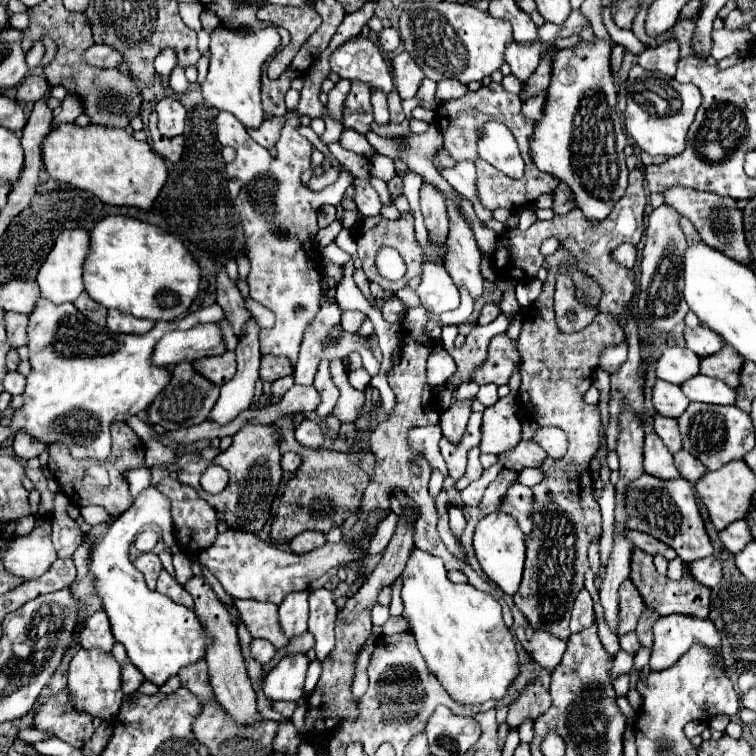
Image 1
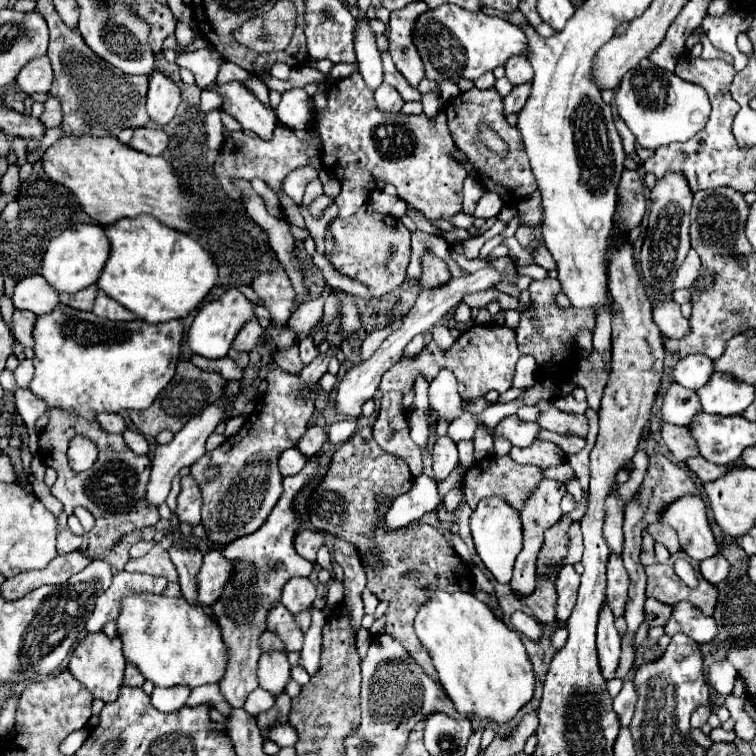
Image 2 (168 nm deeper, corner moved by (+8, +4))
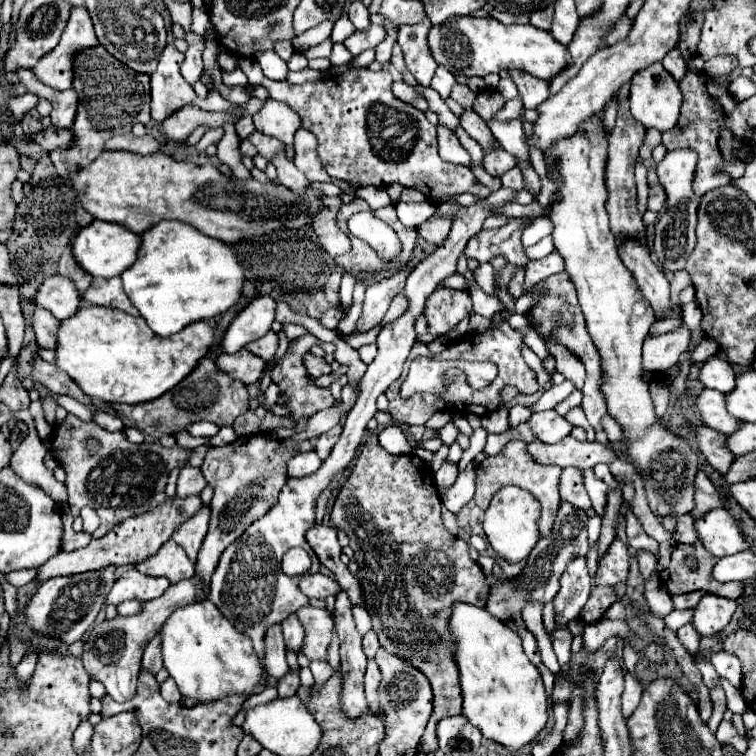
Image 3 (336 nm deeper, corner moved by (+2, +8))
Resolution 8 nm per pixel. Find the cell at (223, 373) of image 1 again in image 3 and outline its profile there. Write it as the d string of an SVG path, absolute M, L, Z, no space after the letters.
M242 349L234 355L218 355L216 357L216 365L232 379L238 379L242 381L244 385L250 385L250 383L256 383L266 367L266 361L264 359L258 359L256 355L252 355L250 351Z

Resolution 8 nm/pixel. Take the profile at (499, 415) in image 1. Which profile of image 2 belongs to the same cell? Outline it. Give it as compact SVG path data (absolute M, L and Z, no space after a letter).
M516 415L506 417L496 425L496 435L508 437L510 443L516 447L530 447L538 439L538 433L540 433L538 423L526 423Z

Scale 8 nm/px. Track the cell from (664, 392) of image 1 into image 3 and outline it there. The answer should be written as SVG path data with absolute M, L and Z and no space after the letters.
M702 389L702 393L696 397L696 411L700 413L706 427L718 431L718 433L730 433L736 431L738 419L728 415L724 405L724 395L714 389Z

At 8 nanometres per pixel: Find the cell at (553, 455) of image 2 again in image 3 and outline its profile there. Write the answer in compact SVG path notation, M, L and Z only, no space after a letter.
M564 437L562 441L548 445L548 443L530 443L528 453L536 463L542 465L558 465L558 467L576 467L576 469L590 469L598 463L610 463L614 451L610 445L590 443L590 441L576 441L574 437Z

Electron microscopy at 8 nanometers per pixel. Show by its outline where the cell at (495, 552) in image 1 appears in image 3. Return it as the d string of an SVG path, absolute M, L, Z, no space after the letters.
M502 487L492 497L490 507L484 511L484 531L492 549L508 563L518 563L526 559L534 543L540 539L540 531L536 525L538 515L540 515L540 503L528 491L520 487Z

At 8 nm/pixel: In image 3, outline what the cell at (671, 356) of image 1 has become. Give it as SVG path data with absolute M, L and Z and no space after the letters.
M712 355L708 361L704 361L704 365L700 367L700 373L698 373L698 381L708 387L708 389L716 389L716 391L732 391L734 389L734 369L732 365L718 357L718 355Z

